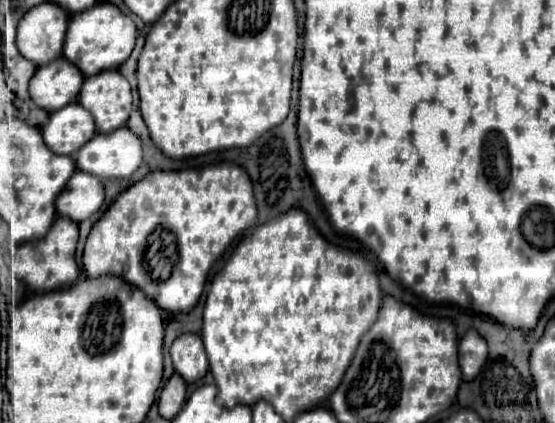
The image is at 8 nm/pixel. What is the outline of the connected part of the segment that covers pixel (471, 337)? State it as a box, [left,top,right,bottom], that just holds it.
[459,330,487,382]

